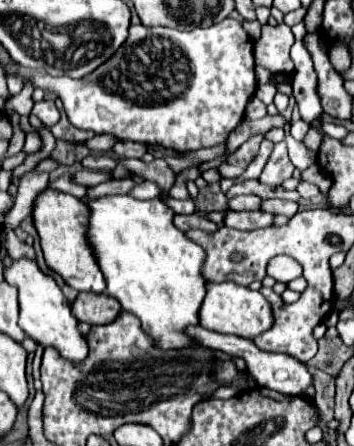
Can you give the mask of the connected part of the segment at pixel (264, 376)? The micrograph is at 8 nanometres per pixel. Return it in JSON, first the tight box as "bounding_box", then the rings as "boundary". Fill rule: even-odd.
{"bounding_box":[185,325,313,395],"boundary":[[[189,325],[185,329],[185,333],[197,343],[197,345],[203,345],[203,347],[209,347],[209,349],[219,349],[223,353],[231,353],[235,357],[243,357],[247,361],[247,365],[251,365],[251,375],[257,379],[257,383],[261,387],[269,387],[277,393],[283,393],[283,395],[299,395],[305,387],[309,387],[313,383],[307,367],[289,357],[289,355],[281,355],[281,353],[267,353],[267,351],[261,351],[255,347],[255,343],[251,339],[243,339],[243,337],[235,337],[235,335],[223,335],[223,333],[215,333],[215,331],[209,331],[209,329],[203,329],[201,325]]]}

